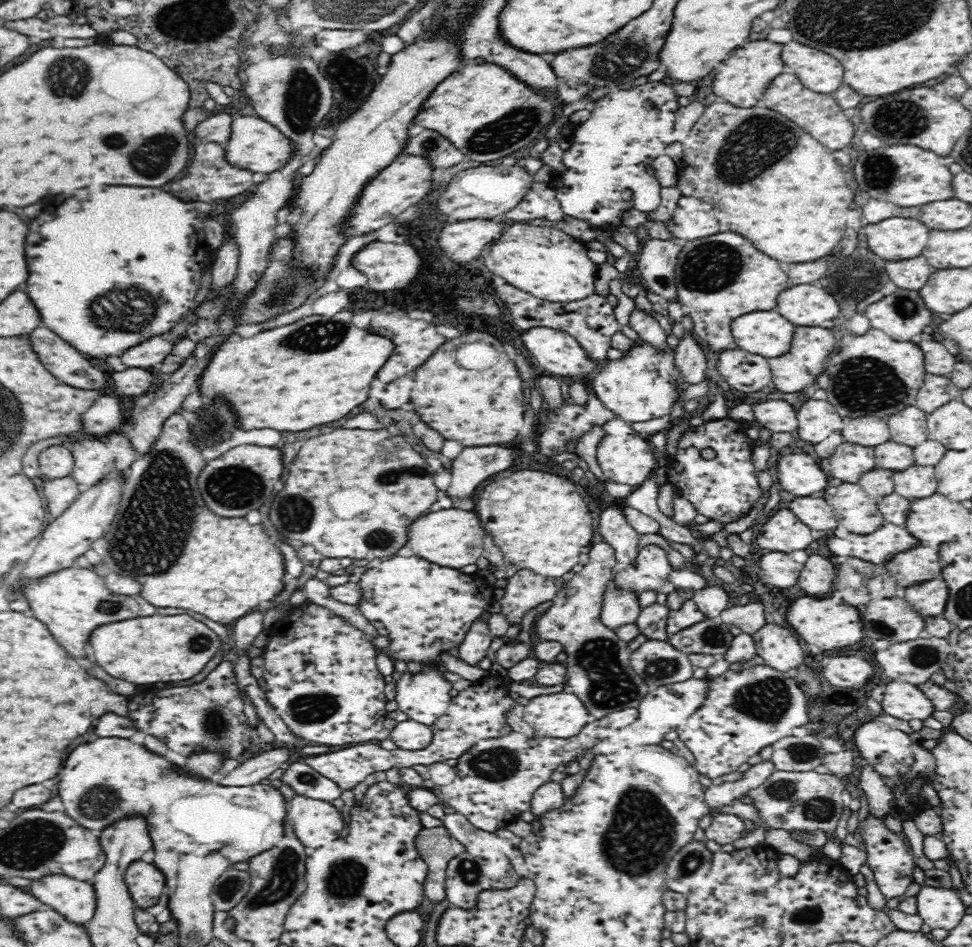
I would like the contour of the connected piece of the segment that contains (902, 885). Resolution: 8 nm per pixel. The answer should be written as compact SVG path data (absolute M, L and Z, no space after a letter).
M870 812L866 813L866 819L860 823L858 833L859 839L866 846L866 864L872 869L877 885L886 900L902 896L908 890L908 886L915 882L913 874L918 868L912 845L906 844L902 837L898 837L898 833L892 832L886 824L886 818L880 819Z

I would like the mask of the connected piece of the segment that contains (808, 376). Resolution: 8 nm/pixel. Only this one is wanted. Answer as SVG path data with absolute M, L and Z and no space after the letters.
M796 328L792 348L788 350L788 354L778 356L776 360L770 359L768 362L774 388L778 388L782 392L800 392L806 386L810 386L816 380L816 376L820 372L824 372L827 364L827 360L824 362L824 358L828 358L828 354L836 346L834 332L835 330L832 328Z

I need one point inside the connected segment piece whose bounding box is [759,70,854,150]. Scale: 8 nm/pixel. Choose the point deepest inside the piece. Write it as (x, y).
(819, 114)

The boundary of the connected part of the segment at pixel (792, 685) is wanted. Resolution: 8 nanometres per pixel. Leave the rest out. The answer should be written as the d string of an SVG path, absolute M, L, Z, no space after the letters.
M745 665L742 672L728 669L724 674L711 678L707 701L693 716L676 728L677 734L694 756L693 766L698 774L708 776L712 781L719 776L736 772L738 767L758 754L762 748L790 736L792 728L808 726L806 696L802 688L789 673L775 671L766 665Z

